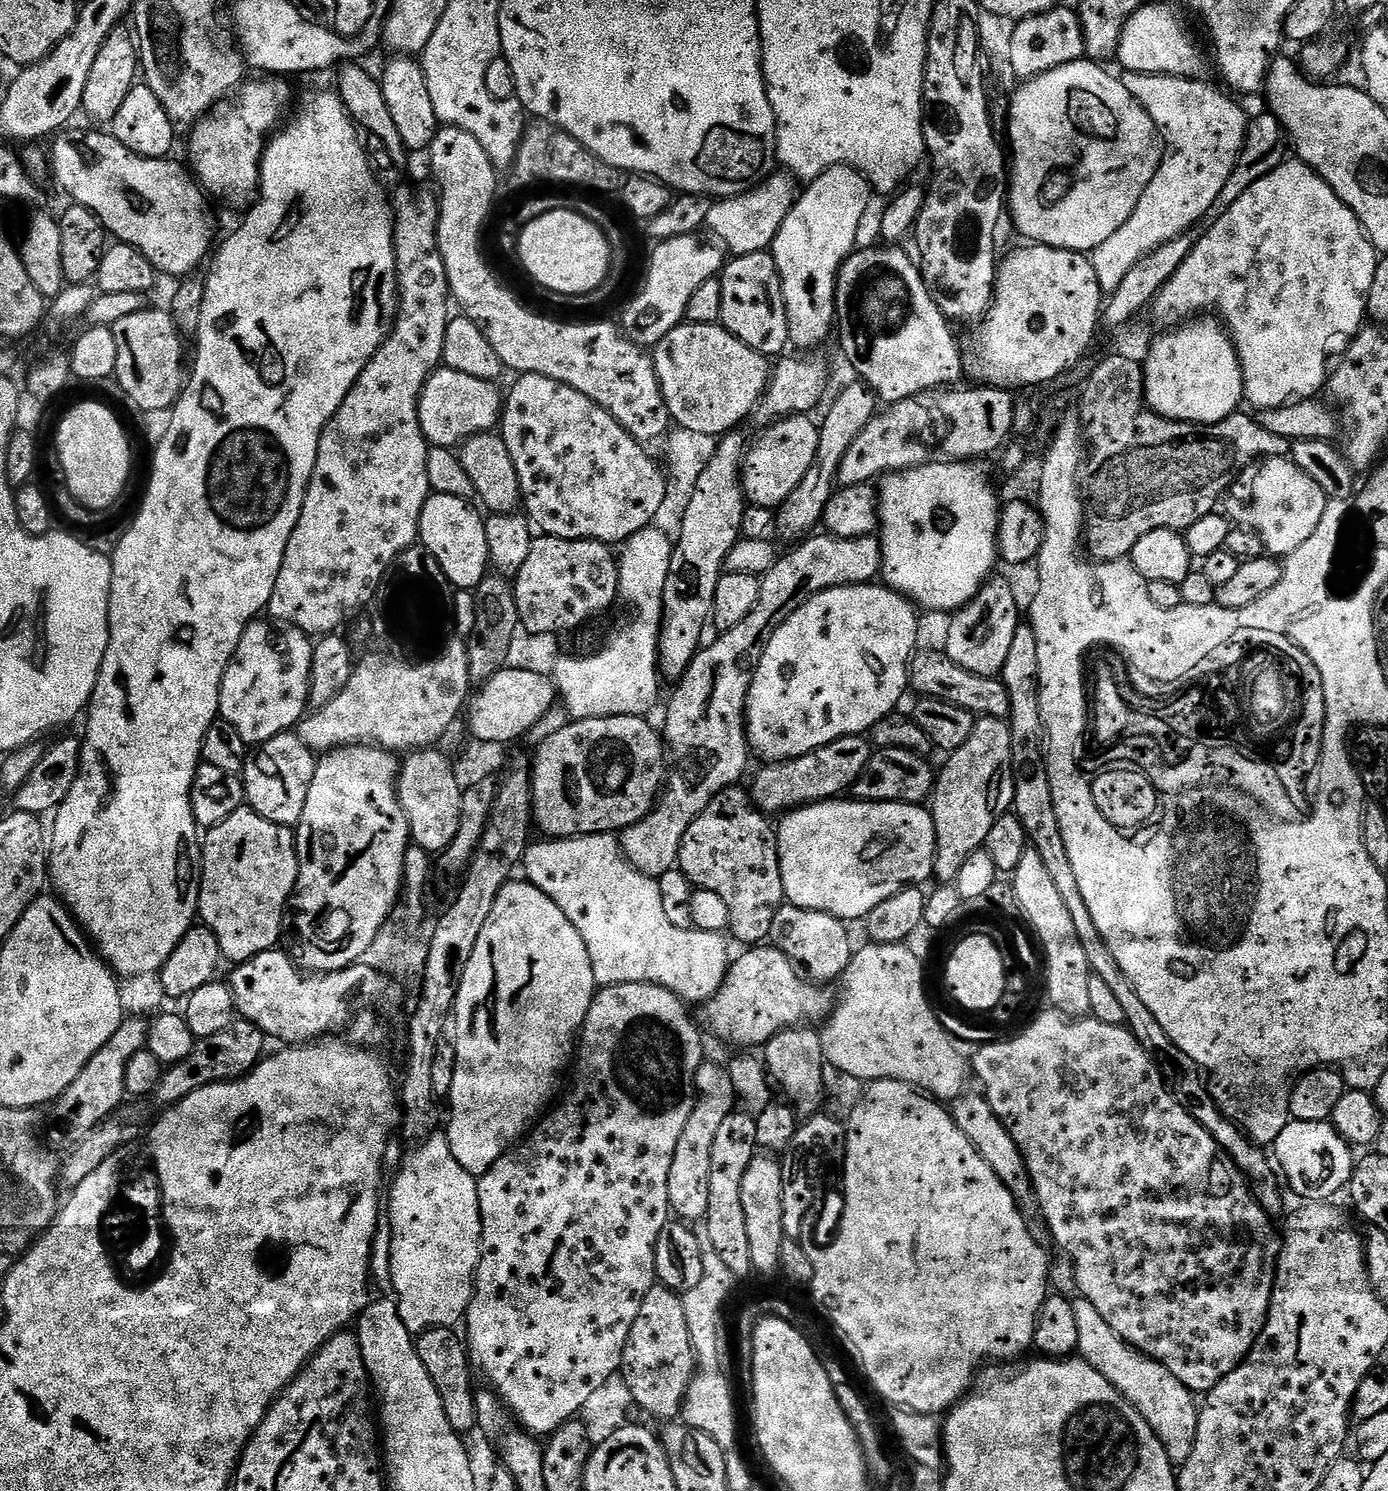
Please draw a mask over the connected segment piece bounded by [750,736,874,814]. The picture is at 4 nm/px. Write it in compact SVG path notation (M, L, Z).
M847 736L793 760L769 763L750 787L752 803L765 814L783 814L805 804L840 798L855 784L874 748L864 736Z

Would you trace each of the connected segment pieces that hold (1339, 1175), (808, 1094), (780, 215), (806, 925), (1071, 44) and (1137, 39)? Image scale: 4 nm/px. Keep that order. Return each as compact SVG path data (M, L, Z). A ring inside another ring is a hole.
M1292 1120L1284 1127L1282 1134L1278 1134L1274 1151L1275 1163L1287 1187L1290 1192L1292 1187L1293 1194L1301 1196L1301 1201L1328 1202L1335 1192L1343 1193L1349 1187L1354 1167L1353 1149L1348 1141L1336 1132L1331 1122Z
M808 1026L787 1028L763 1045L763 1052L762 1060L766 1065L767 1075L774 1081L776 1088L780 1087L788 1095L787 1103L795 1109L797 1117L807 1118L817 1115L826 1100L822 1078L826 1061L820 1045L819 1031Z
M773 174L762 181L761 184L757 184L756 187L750 189L749 192L743 192L741 196L717 199L711 205L706 228L717 236L715 239L732 256L745 256L746 254L754 254L755 252L771 249L778 230L787 225L793 215L793 181L787 175L784 176Z
M785 903L774 916L768 940L790 962L802 970L804 968L809 981L828 984L832 979L839 979L852 960L854 949L849 942L849 933L847 925L836 916L820 911L806 911L805 908Z
M1063 6L1052 8L1026 20L1015 21L1012 37L1008 40L1008 64L1017 81L1035 80L1044 72L1058 70L1070 62L1085 59L1084 31L1079 11Z
M1145 3L1144 7L1124 21L1115 59L1124 72L1149 72L1155 76L1200 78L1204 74L1204 52L1196 45L1188 24L1164 4Z

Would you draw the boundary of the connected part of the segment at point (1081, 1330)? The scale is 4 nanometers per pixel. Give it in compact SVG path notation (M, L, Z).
M1083 1298L1072 1300L1074 1306L1074 1318L1078 1325L1078 1346L1076 1347L1079 1359L1086 1361L1102 1378L1106 1378L1146 1418L1150 1430L1162 1442L1166 1454L1170 1458L1173 1466L1185 1464L1190 1458L1190 1453L1194 1450L1194 1438L1198 1430L1198 1400L1192 1391L1166 1366L1162 1366L1156 1360L1151 1360L1148 1356L1141 1355L1135 1348L1131 1348L1125 1340L1118 1338L1114 1330L1110 1330L1110 1325L1106 1323L1106 1318L1090 1306L1090 1302Z

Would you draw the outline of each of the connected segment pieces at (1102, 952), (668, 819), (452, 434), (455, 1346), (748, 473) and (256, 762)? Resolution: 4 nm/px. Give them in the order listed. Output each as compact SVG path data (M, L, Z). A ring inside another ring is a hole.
M1022 622L1014 634L1010 645L1010 651L1006 657L1006 666L1002 666L999 680L1006 686L1006 694L1010 694L1010 714L1008 715L1008 729L1010 730L1010 754L1012 755L1012 773L1014 774L1014 798L1012 808L1014 814L1022 822L1022 826L1028 835L1029 845L1038 850L1042 863L1046 865L1046 871L1054 881L1054 887L1070 918L1074 922L1074 931L1078 933L1078 943L1086 954L1086 962L1094 976L1102 978L1108 983L1112 993L1117 996L1119 1004L1122 1005L1122 1014L1127 1028L1138 1038L1142 1050L1149 1054L1155 1054L1154 1059L1160 1066L1160 1072L1164 1075L1164 1081L1171 1088L1176 1101L1195 1120L1205 1128L1218 1142L1218 1146L1224 1149L1225 1156L1235 1164L1236 1168L1248 1181L1248 1188L1252 1196L1262 1206L1262 1210L1269 1214L1277 1214L1284 1208L1284 1192L1281 1177L1274 1167L1263 1147L1255 1144L1240 1125L1229 1120L1227 1115L1214 1102L1214 1098L1208 1092L1208 1085L1196 1064L1182 1050L1172 1046L1166 1030L1158 1026L1158 1018L1150 1014L1146 1002L1138 998L1138 990L1122 974L1122 966L1114 962L1114 954L1110 954L1110 946L1098 934L1098 926L1094 926L1094 918L1090 918L1090 910L1086 910L1086 902L1082 898L1082 890L1078 890L1078 877L1074 874L1074 866L1070 866L1070 854L1066 854L1066 844L1062 842L1062 832L1058 826L1058 816L1054 810L1054 798L1050 794L1050 778L1048 777L1048 762L1046 759L1046 737L1044 735L1044 723L1040 713L1040 667L1038 666L1038 640L1034 638L1031 623Z
M827 534L809 535L799 541L788 553L781 555L770 566L765 576L760 577L760 593L754 610L734 630L721 632L713 644L705 643L697 652L683 676L675 681L672 697L668 700L668 713L664 716L662 739L666 745L666 756L670 767L666 777L666 787L661 791L656 807L646 818L642 818L634 826L625 828L619 833L620 850L629 864L642 874L659 878L662 874L673 871L680 859L680 847L686 830L710 806L710 802L718 794L722 794L741 783L744 771L748 768L750 745L746 731L746 709L748 707L748 691L754 682L754 674L758 670L758 662L766 650L772 635L798 610L807 600L814 598L827 588L841 588L847 584L870 584L881 575L882 554L880 541L875 535L863 536L857 540L840 540Z
M439 367L424 384L417 408L422 434L433 448L455 449L461 442L491 432L502 420L502 394L491 380L470 378L458 370ZM496 424L496 425L495 425Z
M435 1328L429 1332L421 1332L415 1337L418 1358L422 1358L422 1366L426 1366L426 1374L430 1374L430 1382L438 1386L438 1398L442 1398L442 1410L446 1410L446 1422L461 1434L475 1433L476 1426L476 1392L472 1388L473 1369L470 1357L461 1333L451 1328Z
M785 416L774 424L763 429L760 441L747 449L742 465L742 487L745 497L755 507L779 509L790 494L806 478L806 470L810 470L810 462L814 462L814 454L818 454L820 429L817 421L802 416Z
M289 730L259 745L244 763L242 779L247 807L283 828L300 823L302 810L306 810L306 794L310 794L310 782L314 782L314 770L318 756L302 742L295 731Z

